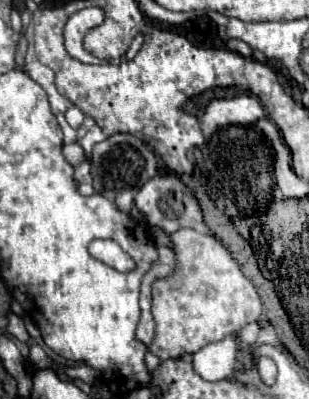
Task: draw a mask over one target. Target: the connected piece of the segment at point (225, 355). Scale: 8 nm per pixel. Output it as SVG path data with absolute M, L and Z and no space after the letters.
M231 336L201 348L199 352L193 354L195 372L207 382L217 382L233 376L237 344L239 344L239 336Z

